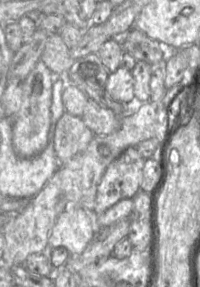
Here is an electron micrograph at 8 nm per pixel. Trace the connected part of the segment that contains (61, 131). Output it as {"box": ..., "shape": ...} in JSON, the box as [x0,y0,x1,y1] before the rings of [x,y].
{"box":[54,111,94,163],"shape":[[[66,111],[56,123],[54,150],[60,163],[67,162],[82,153],[93,139],[94,133],[85,125],[81,117]]]}

